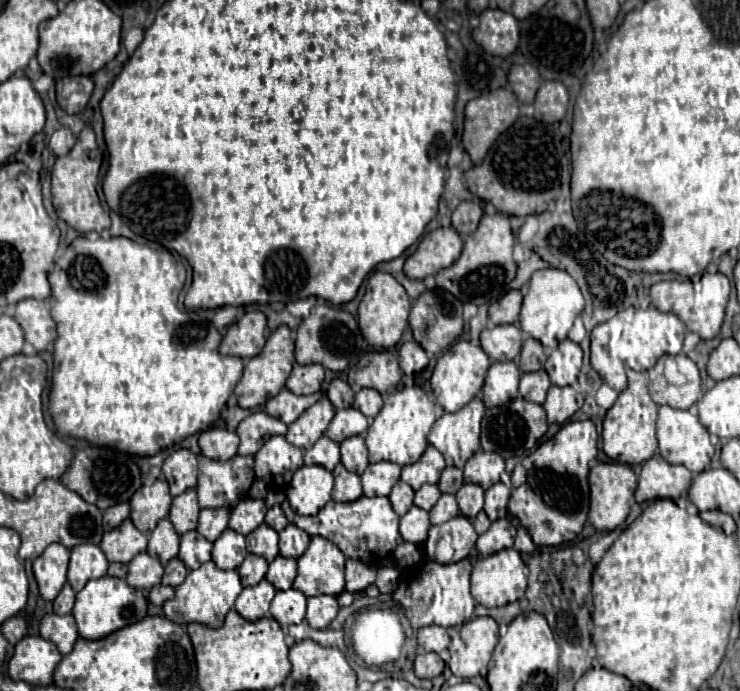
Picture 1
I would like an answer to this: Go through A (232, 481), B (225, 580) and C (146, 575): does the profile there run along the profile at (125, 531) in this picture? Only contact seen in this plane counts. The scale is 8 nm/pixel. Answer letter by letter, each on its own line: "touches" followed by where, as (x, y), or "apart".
A: apart
B: apart
C: touches (136, 555)

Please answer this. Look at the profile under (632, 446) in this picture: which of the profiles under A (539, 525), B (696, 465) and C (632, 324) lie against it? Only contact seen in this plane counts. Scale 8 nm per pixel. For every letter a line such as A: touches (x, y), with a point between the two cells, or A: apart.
A: touches (599, 437)
B: touches (655, 429)
C: touches (627, 377)

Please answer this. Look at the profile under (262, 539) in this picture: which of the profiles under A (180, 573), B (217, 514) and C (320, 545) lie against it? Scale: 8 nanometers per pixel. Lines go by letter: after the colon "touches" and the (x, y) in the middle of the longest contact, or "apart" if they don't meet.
A: apart
B: apart
C: apart

